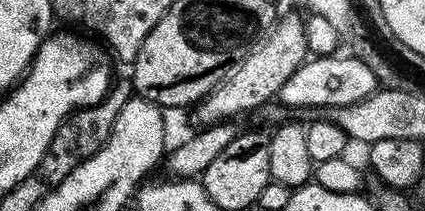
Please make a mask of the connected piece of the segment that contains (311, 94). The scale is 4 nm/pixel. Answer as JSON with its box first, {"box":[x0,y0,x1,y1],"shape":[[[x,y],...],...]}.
{"box":[279,56,379,110],"shape":[[[313,56],[283,84],[279,95],[280,105],[293,110],[318,110],[320,106],[346,106],[371,96],[379,88],[375,72],[356,56]]]}

